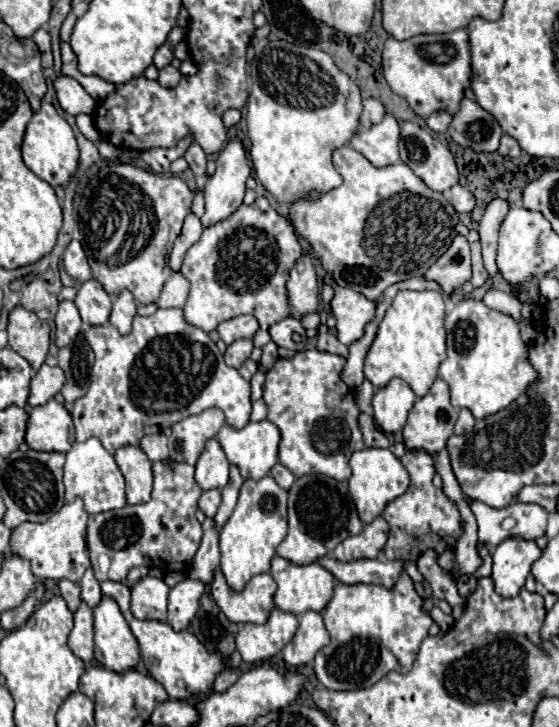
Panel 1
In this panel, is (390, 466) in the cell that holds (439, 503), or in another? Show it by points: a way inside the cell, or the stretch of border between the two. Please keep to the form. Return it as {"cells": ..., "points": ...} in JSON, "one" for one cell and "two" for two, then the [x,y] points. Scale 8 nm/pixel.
{"cells":"two","points":[[382,516],[386,505],[396,499],[396,497],[403,495],[408,490],[410,484],[410,476],[400,459]]}

